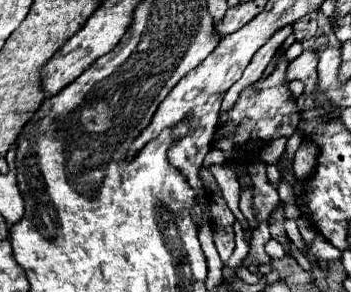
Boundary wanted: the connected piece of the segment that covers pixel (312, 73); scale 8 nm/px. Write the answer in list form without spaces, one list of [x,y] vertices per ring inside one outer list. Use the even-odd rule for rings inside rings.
[[[309,49],[309,51],[303,51],[287,67],[287,77],[297,77],[299,81],[303,81],[303,85],[305,85],[303,97],[305,99],[309,99],[317,91],[317,61],[319,61],[317,53]]]

